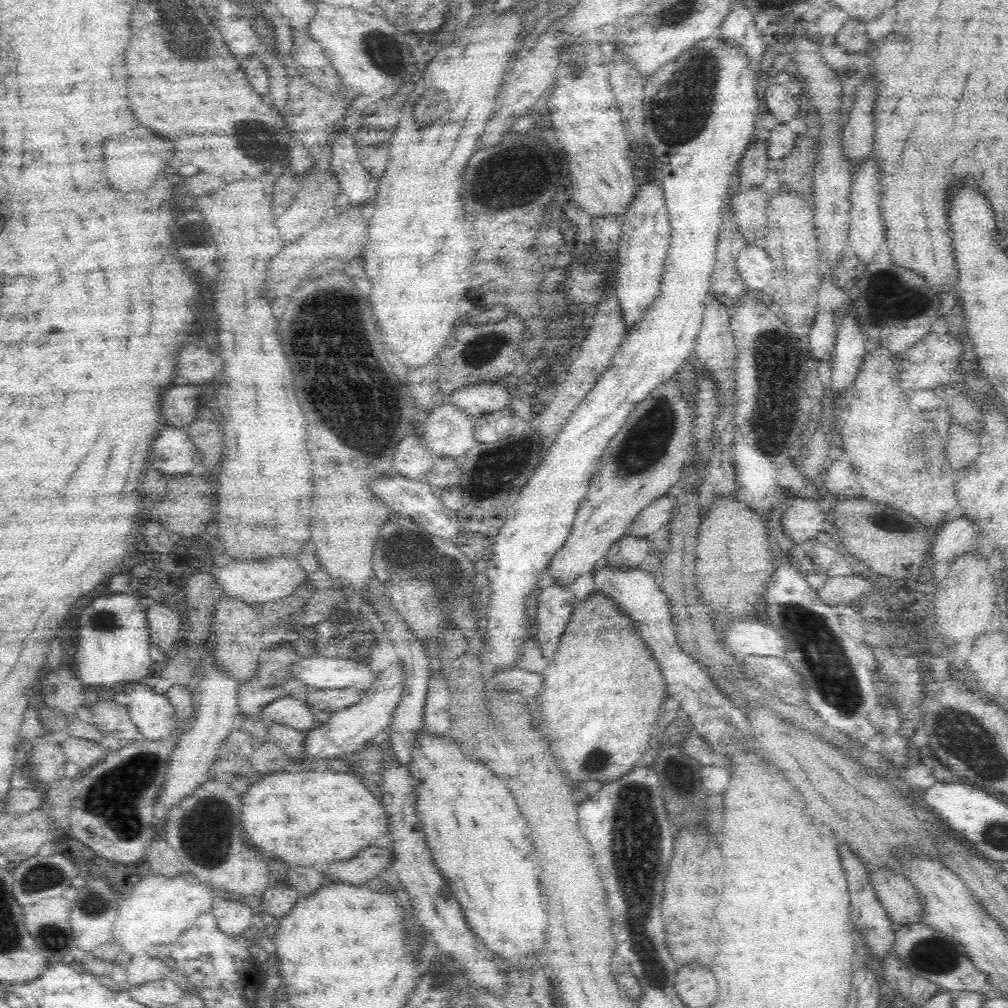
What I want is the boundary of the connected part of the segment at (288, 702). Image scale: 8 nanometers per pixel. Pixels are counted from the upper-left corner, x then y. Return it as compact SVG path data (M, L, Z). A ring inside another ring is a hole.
M282 697L263 706L258 718L266 724L278 724L303 733L314 728L315 715L304 700Z

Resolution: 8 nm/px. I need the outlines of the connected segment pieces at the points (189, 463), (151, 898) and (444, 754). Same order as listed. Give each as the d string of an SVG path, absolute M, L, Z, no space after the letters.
M170 426L162 432L162 436L154 442L152 446L152 456L150 456L150 462L152 466L164 474L170 474L170 476L184 476L184 474L190 474L194 464L198 466L198 472L200 464L194 462L197 460L198 454L194 446L194 443L189 439L187 429L182 427Z
M144 876L138 884L132 888L130 894L121 894L128 896L126 900L121 898L120 908L116 916L116 924L112 926L112 942L118 942L118 952L130 954L130 950L136 952L140 946L164 946L174 942L178 936L186 932L196 922L196 919L204 914L210 913L214 896L212 890L202 886L194 876L176 876L176 878L164 878L164 876Z
M421 734L412 756L410 772L420 782L416 812L424 838L468 926L504 964L532 968L530 956L542 952L546 944L548 906L540 858L530 846L530 830L506 782L496 778L484 764L464 758L460 746L446 737Z

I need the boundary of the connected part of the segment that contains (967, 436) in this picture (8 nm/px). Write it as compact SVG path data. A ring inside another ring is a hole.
M951 426L945 455L952 468L960 470L960 474L962 474L962 470L968 468L980 454L979 435L962 426Z

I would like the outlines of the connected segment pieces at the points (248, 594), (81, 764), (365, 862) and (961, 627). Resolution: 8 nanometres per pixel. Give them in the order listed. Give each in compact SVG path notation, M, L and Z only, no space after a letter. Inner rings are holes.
M276 557L270 562L224 562L224 568L218 568L214 574L216 585L220 587L222 599L242 601L248 607L261 607L272 601L279 601L304 583L307 575L301 570L297 560Z
M72 736L60 743L66 760L73 770L80 770L78 772L79 775L82 774L82 770L91 769L93 766L101 763L111 751L111 747L98 746L98 744Z
M391 847L364 848L352 860L330 864L321 870L328 885L330 883L346 883L350 885L366 885L374 876L382 873L392 863Z
M964 552L962 556L958 556L952 562L948 578L942 583L942 590L934 598L938 632L948 638L950 644L962 642L964 638L978 638L984 632L992 632L990 622L997 604L996 588L993 575L988 572L988 564L970 553Z

